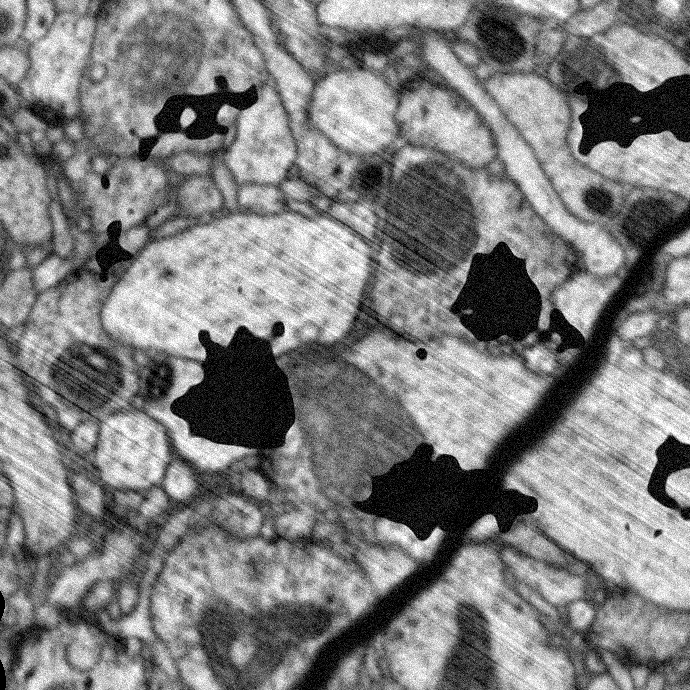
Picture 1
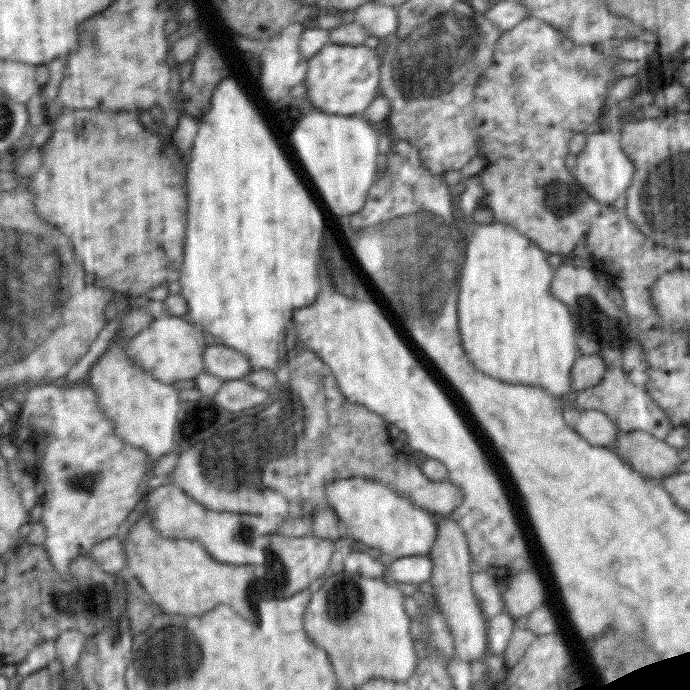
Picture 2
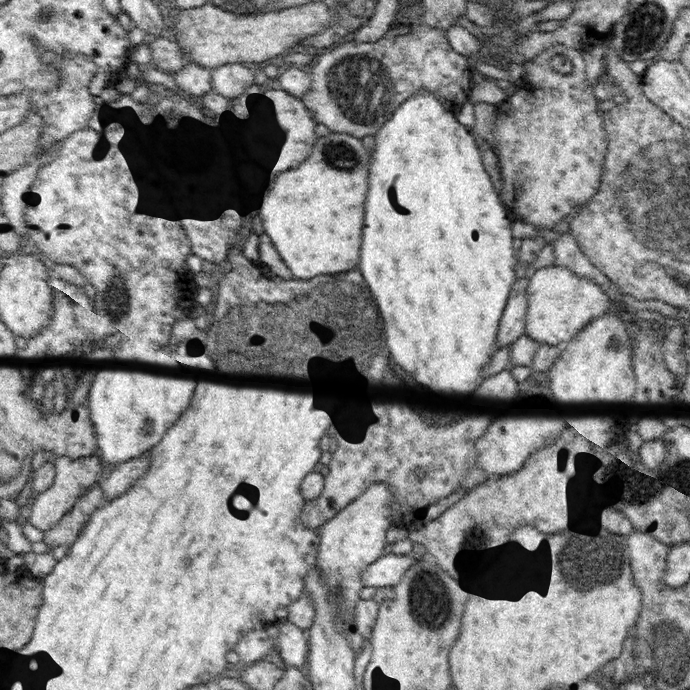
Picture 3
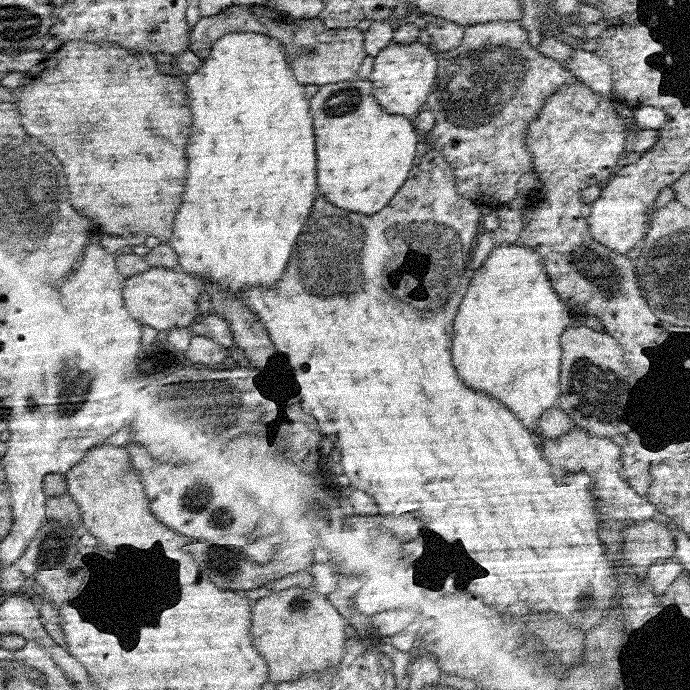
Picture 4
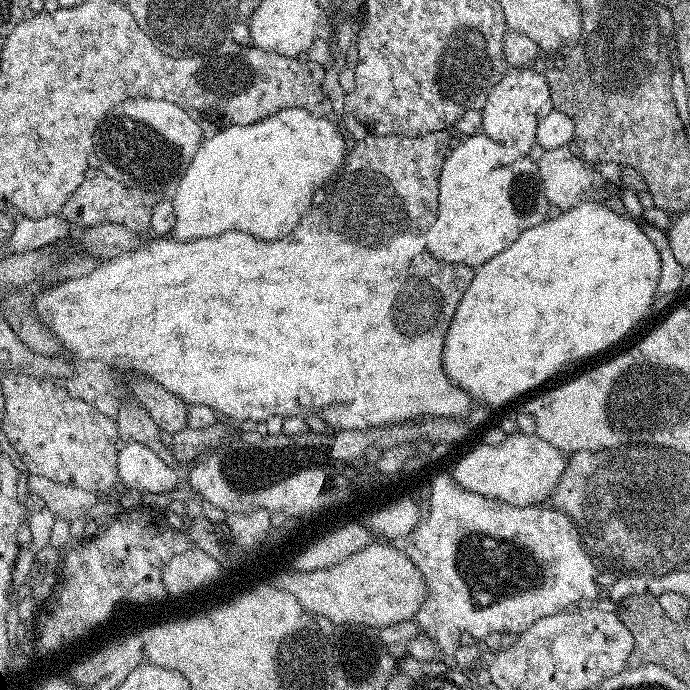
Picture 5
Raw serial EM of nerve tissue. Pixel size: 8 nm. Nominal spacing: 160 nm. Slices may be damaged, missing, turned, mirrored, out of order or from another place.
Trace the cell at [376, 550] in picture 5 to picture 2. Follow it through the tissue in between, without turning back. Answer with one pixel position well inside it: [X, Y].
[180, 576]

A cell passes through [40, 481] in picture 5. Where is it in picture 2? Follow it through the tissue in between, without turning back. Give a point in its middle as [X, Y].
[486, 590]

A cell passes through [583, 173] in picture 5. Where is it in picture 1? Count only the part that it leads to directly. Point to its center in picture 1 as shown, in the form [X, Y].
[78, 370]

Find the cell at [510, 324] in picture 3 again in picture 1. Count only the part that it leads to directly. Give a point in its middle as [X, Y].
[264, 200]

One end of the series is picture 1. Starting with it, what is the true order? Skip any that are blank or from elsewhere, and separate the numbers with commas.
1, 3, 2, 4, 5

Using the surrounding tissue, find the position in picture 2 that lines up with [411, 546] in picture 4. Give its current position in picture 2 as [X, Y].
[471, 508]

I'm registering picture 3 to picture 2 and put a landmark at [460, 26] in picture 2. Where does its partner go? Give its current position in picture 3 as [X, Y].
[149, 112]

